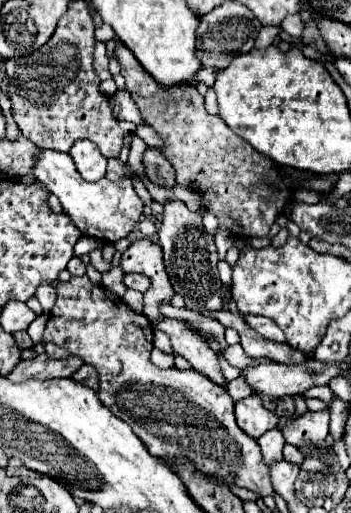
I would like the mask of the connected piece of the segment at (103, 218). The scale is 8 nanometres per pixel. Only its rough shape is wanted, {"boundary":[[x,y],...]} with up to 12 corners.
{"boundary":[[67,153],[33,173],[81,233],[127,237],[143,215],[131,179],[83,181]]}

